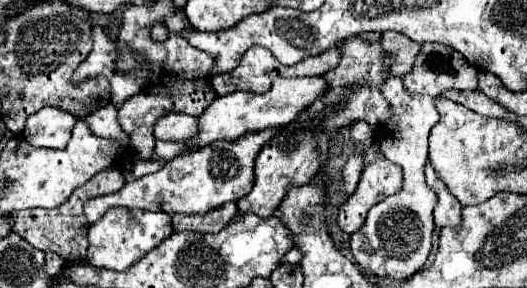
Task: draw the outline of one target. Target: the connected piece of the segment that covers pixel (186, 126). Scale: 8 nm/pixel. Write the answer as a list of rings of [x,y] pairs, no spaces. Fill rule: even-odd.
[[[167,114],[153,130],[157,140],[187,140],[197,134],[197,118],[187,114]]]

